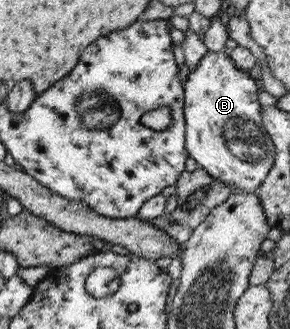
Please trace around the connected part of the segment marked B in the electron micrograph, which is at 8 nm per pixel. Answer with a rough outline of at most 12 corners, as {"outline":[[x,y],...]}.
{"outline":[[227,50],[183,87],[184,151],[234,193],[274,163],[258,87]]}

